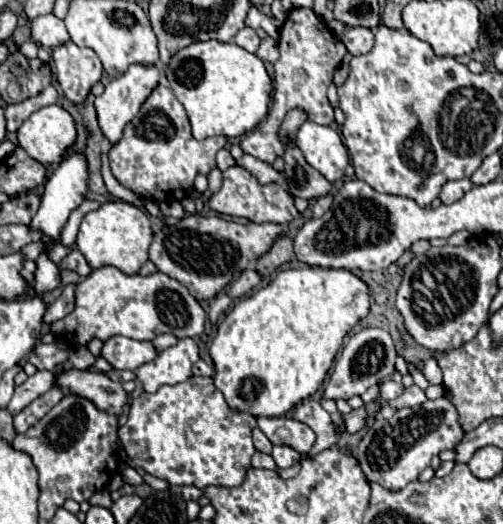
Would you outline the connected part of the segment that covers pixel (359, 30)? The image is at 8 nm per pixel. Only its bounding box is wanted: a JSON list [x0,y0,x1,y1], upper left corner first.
[342,27,374,55]

